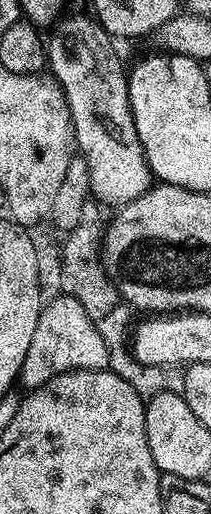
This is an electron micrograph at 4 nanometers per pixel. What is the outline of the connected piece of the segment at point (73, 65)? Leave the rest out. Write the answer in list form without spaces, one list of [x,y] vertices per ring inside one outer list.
[[[64,23],[61,31],[48,36],[47,67],[67,97],[75,147],[87,161],[92,198],[101,205],[130,203],[149,190],[151,172],[129,108],[126,68],[121,68],[114,40],[100,23]]]

